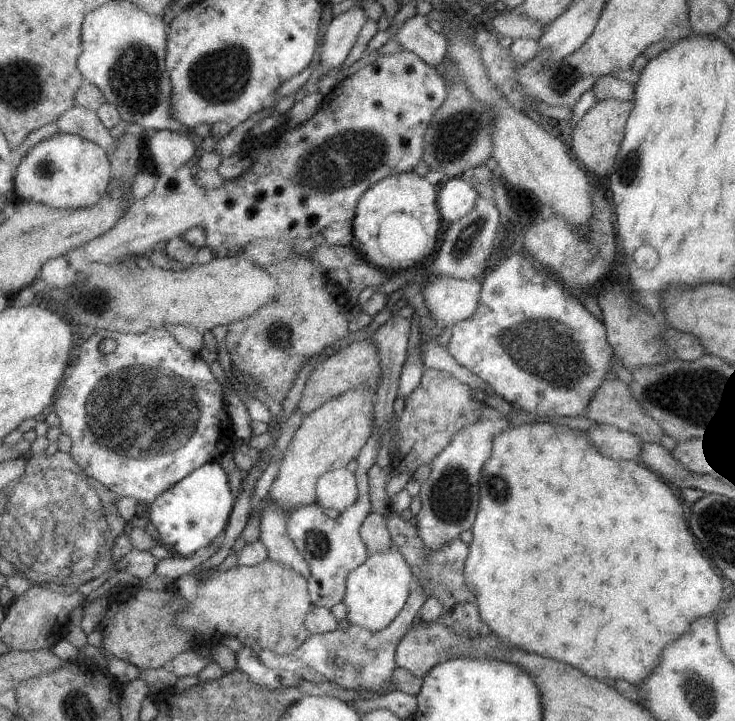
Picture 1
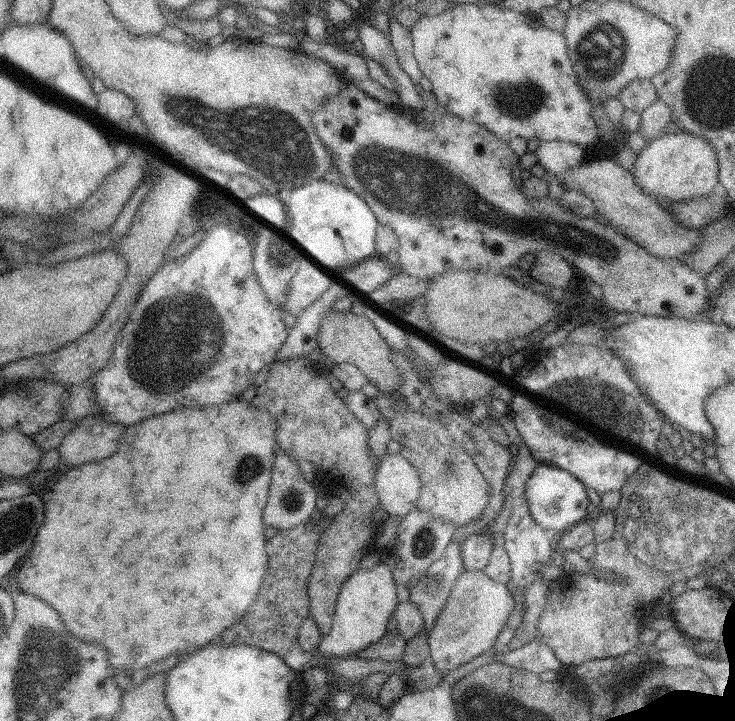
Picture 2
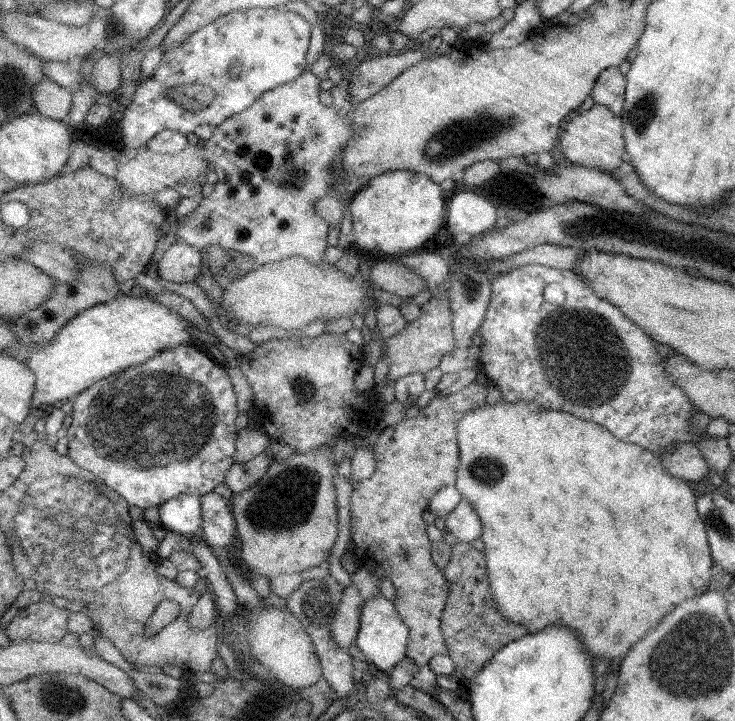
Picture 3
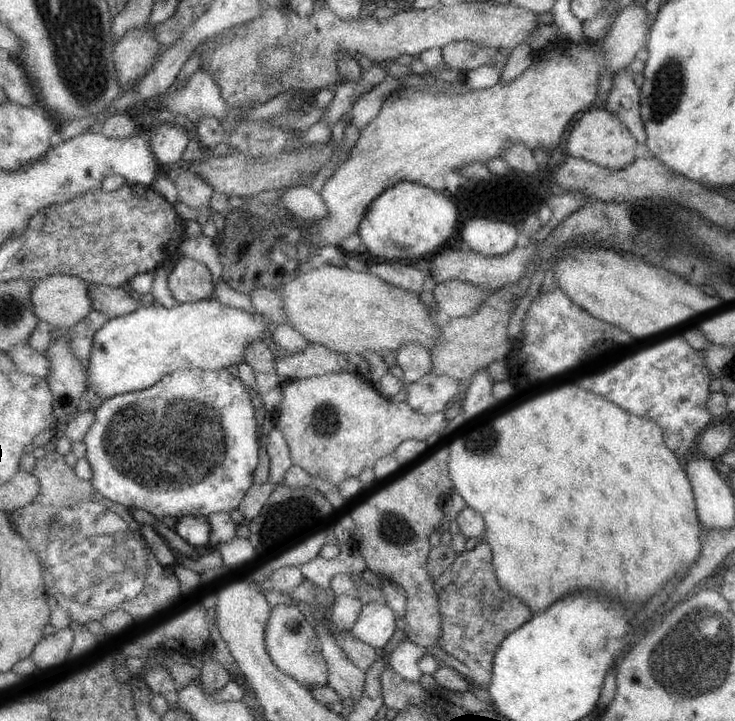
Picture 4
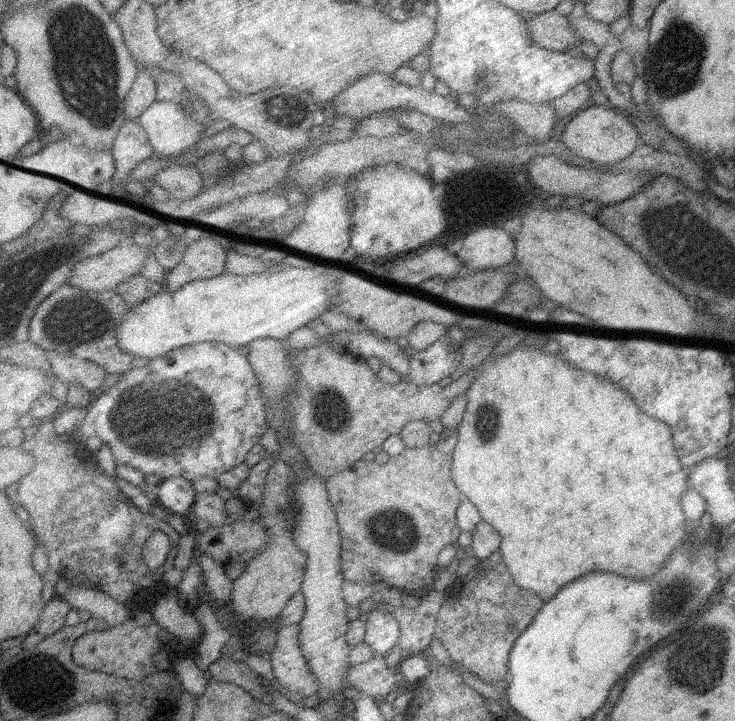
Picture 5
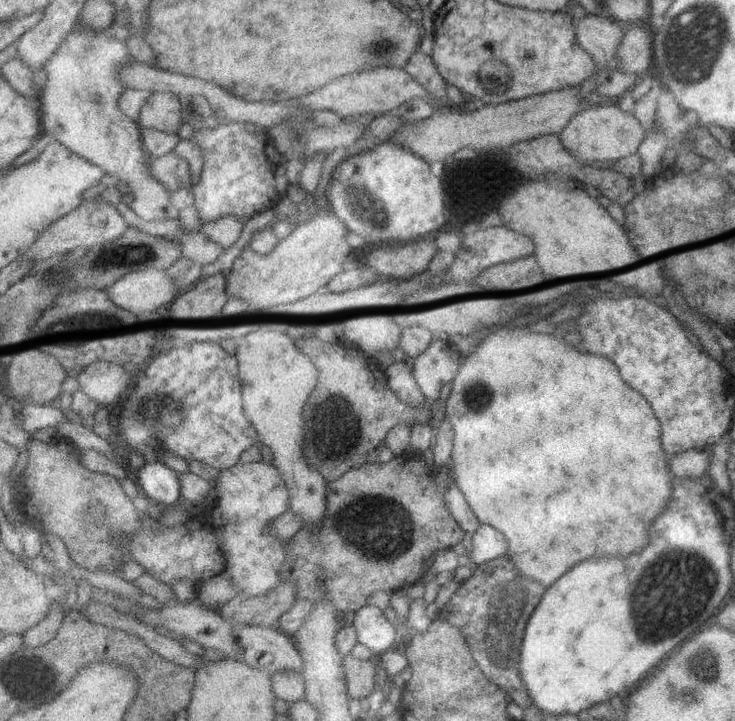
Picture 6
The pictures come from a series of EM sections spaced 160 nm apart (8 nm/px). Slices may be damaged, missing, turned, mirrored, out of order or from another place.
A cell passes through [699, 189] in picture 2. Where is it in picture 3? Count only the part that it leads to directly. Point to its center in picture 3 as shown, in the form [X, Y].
[30, 149]

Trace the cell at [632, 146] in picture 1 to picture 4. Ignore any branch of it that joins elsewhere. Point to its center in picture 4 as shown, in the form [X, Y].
[706, 100]

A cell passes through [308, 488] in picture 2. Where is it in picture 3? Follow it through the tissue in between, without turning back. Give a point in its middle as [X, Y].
[464, 523]

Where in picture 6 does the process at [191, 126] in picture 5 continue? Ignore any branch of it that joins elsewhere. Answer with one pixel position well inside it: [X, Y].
[163, 112]

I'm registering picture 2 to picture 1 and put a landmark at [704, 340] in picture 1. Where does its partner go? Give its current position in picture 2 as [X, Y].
[35, 331]

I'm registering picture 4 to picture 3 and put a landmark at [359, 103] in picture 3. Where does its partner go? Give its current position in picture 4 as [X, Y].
[362, 110]

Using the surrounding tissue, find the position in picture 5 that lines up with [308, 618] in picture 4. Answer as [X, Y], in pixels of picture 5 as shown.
[317, 628]

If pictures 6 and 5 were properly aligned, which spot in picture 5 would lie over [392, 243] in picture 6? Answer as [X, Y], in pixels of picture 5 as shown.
[385, 246]

